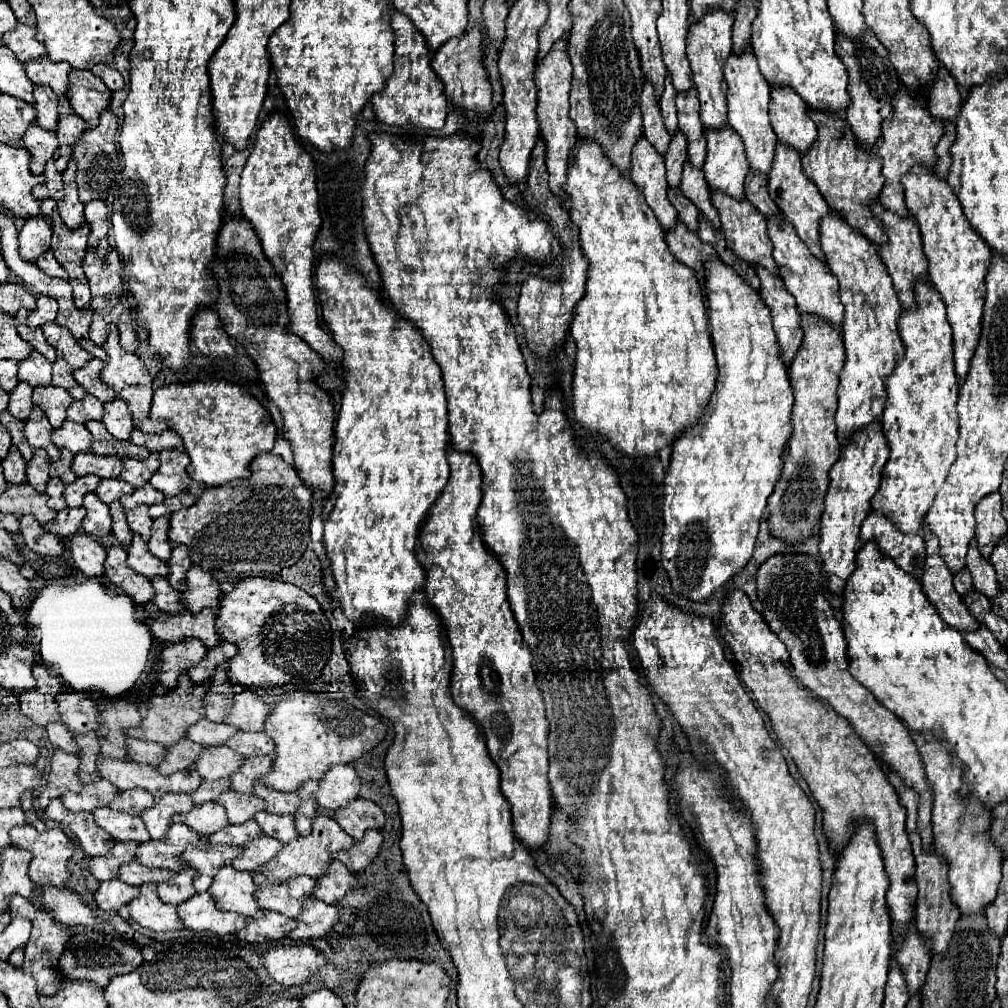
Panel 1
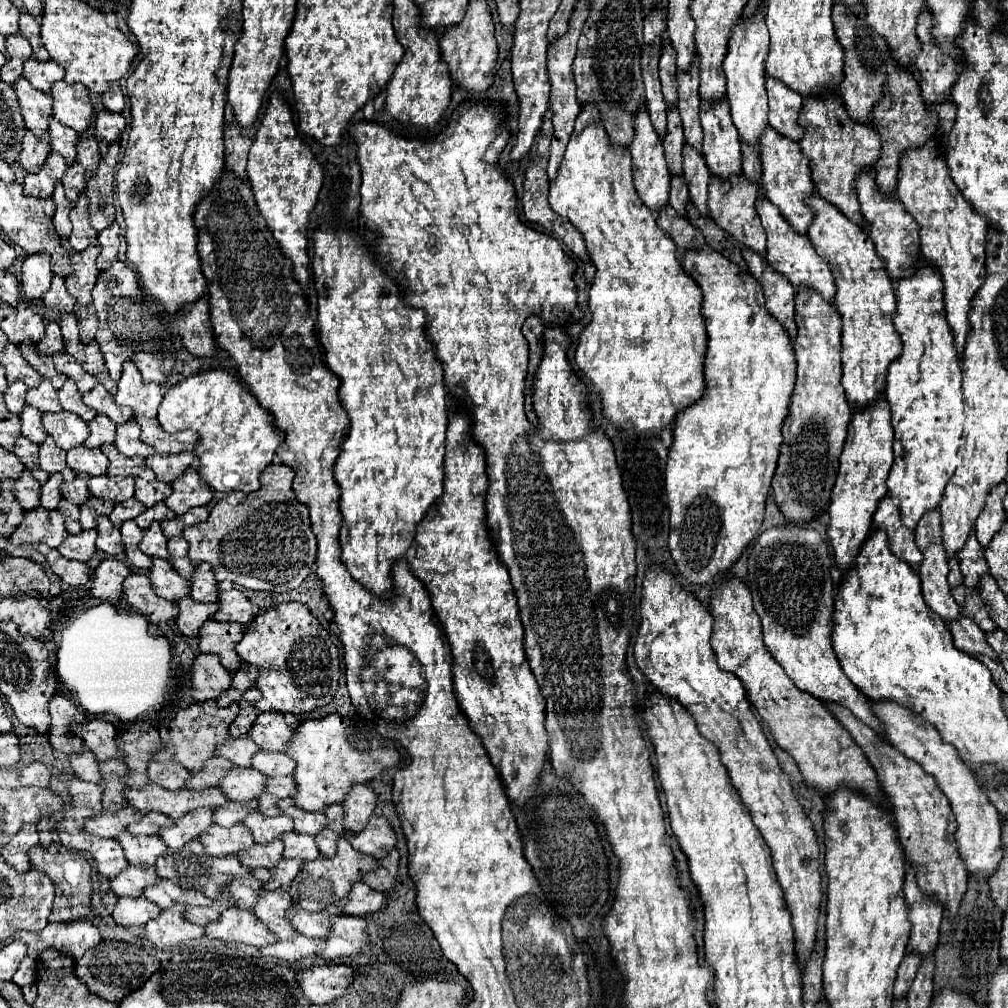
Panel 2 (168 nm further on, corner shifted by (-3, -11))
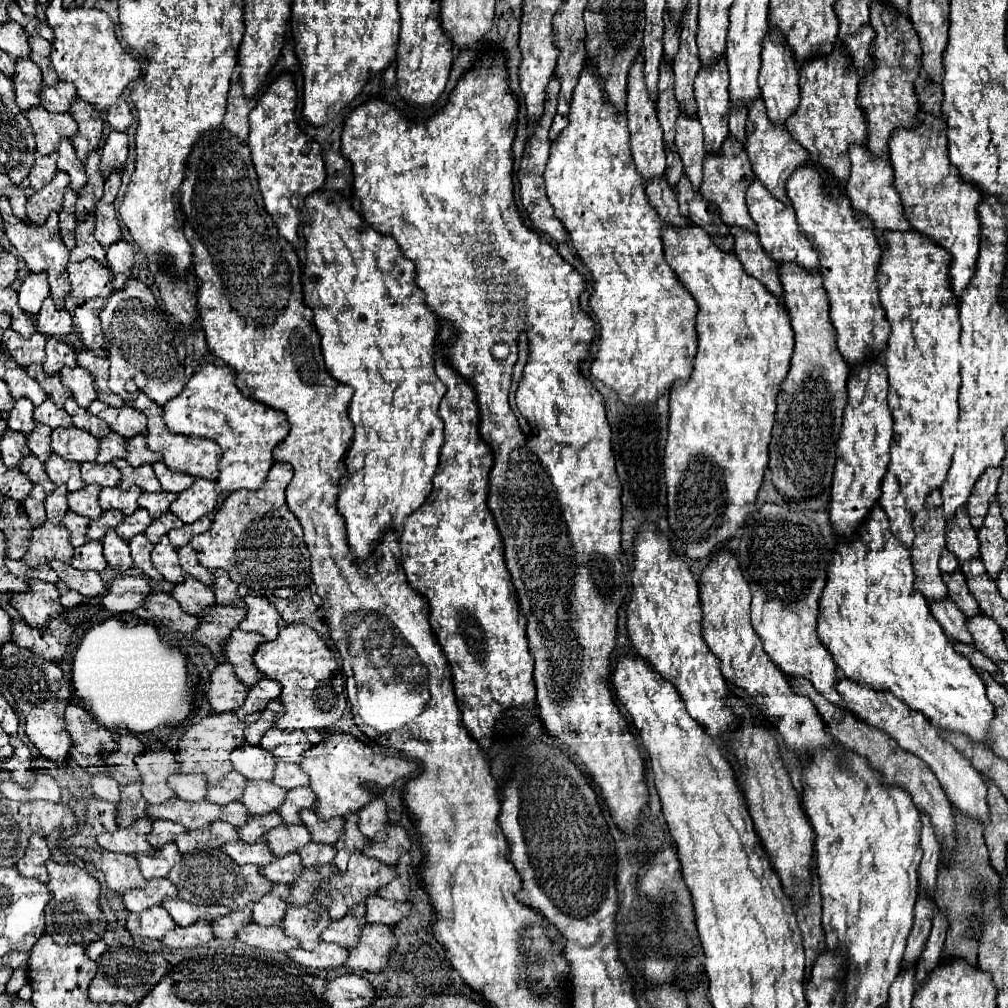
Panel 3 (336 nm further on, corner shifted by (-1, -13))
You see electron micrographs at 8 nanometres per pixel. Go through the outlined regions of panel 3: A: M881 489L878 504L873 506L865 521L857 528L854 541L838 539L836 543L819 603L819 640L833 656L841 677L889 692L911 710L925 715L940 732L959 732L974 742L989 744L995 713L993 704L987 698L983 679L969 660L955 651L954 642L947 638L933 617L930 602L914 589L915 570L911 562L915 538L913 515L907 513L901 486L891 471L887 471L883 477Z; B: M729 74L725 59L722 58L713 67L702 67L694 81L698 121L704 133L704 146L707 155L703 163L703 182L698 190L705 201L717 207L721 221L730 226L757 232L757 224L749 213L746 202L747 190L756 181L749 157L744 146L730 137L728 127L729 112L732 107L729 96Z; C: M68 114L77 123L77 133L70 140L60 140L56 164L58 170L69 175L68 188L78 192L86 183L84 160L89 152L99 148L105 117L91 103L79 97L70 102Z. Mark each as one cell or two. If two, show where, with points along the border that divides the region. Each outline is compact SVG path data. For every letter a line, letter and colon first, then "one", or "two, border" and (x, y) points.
A: two, border (879, 504), (886, 514), (890, 532), (910, 550)
B: two, border (729, 137), (722, 143), (717, 153), (708, 154)
C: two, border (70, 139), (70, 144), (76, 156), (83, 163)

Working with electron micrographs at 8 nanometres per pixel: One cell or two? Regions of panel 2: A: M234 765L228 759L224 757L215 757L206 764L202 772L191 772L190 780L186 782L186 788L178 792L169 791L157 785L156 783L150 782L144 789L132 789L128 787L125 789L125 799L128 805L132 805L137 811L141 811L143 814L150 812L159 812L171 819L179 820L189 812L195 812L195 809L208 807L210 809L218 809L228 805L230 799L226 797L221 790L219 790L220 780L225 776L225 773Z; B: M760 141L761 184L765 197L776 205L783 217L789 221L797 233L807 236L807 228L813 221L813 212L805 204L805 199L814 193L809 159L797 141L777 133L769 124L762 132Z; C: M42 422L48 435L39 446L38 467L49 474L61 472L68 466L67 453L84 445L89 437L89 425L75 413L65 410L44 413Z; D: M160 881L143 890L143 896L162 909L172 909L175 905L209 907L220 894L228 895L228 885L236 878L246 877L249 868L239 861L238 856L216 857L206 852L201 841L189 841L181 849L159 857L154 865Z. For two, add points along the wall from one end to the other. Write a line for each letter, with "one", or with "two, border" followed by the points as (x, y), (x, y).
A: two, border (185, 788), (196, 790), (214, 786), (218, 788)
B: one
C: two, border (48, 433), (58, 446), (68, 451)
D: two, border (160, 878), (172, 880), (182, 888), (199, 890), (212, 900)

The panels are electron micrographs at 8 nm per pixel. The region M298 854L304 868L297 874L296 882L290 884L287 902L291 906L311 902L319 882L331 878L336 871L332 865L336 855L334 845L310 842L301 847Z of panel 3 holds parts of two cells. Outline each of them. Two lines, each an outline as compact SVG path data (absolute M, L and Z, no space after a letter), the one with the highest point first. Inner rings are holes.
M310 842L298 850L301 864L304 868L332 864L336 855L334 845L325 843Z
M332 864L303 868L297 874L296 882L290 884L288 905L300 906L311 902L313 892L319 886L319 882L331 878L335 871L336 868Z

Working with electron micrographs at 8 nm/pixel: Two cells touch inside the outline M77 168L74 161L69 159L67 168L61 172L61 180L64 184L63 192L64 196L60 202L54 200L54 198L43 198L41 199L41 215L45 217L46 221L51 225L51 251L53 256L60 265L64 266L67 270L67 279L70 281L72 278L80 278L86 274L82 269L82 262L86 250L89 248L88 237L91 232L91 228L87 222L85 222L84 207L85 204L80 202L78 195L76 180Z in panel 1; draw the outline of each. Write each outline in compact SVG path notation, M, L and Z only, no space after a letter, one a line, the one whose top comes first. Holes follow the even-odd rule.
M69 159L67 168L61 172L61 180L64 184L64 196L57 202L57 210L60 218L68 228L76 228L85 221L85 204L80 202L76 180L77 168L74 161Z
M54 198L41 199L41 215L51 225L51 251L57 262L67 270L67 279L70 281L76 276L86 278L82 262L89 248L87 244L91 232L89 224L84 221L83 224L73 229L65 226Z

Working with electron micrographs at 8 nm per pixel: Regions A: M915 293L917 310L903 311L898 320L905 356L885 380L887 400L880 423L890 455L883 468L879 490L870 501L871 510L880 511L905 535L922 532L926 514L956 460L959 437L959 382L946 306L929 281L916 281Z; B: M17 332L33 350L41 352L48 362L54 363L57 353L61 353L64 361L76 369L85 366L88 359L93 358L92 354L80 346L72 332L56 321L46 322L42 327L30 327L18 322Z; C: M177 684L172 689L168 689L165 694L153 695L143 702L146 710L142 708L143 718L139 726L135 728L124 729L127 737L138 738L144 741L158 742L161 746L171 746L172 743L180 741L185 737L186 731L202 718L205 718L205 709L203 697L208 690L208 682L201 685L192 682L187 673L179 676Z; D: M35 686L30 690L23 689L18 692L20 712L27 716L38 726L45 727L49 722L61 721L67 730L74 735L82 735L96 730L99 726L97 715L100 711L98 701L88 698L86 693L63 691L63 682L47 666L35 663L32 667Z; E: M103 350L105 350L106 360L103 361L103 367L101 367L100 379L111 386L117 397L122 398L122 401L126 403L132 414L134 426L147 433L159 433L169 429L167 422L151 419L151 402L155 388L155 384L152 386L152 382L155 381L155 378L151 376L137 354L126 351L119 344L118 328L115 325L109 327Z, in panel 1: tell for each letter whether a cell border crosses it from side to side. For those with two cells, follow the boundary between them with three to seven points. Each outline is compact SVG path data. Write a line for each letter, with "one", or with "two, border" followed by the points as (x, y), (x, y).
A: one
B: two, border (41, 327), (43, 336), (57, 352)
C: one
D: two, border (62, 691), (55, 696), (57, 712), (61, 720)
E: one

